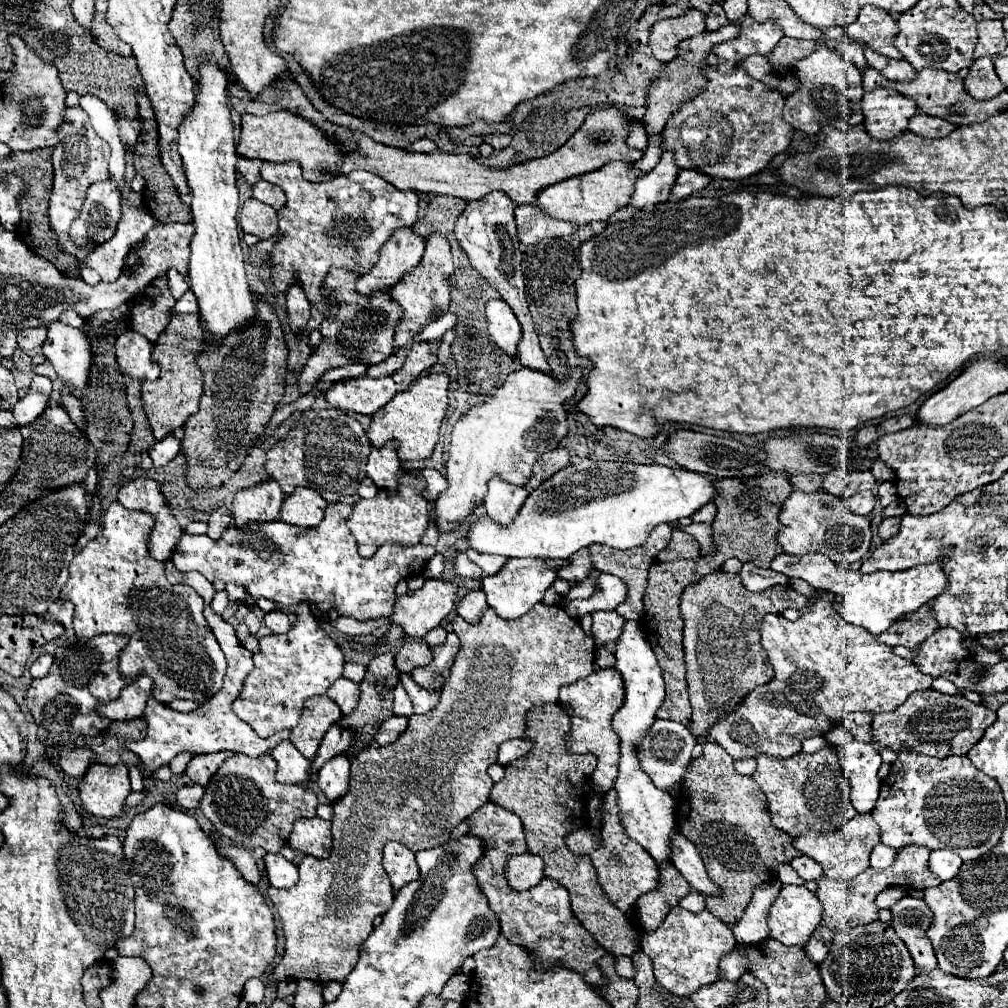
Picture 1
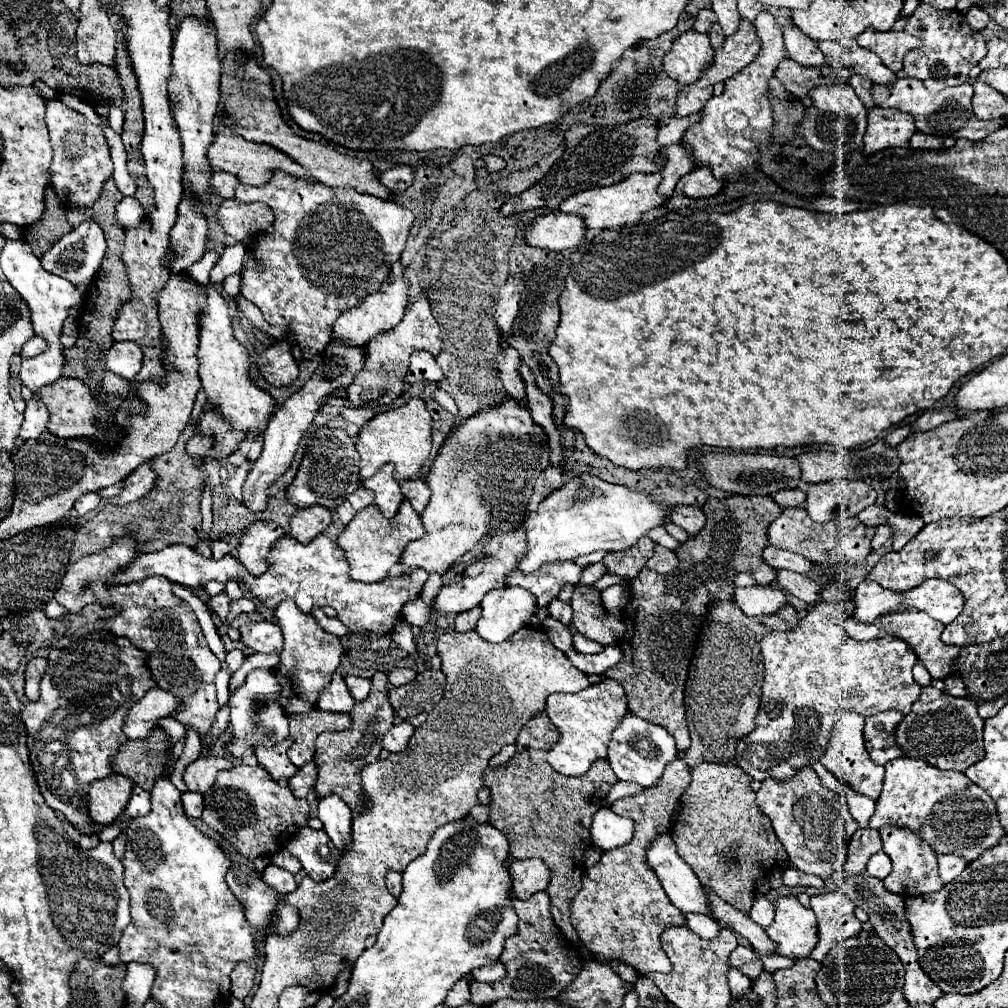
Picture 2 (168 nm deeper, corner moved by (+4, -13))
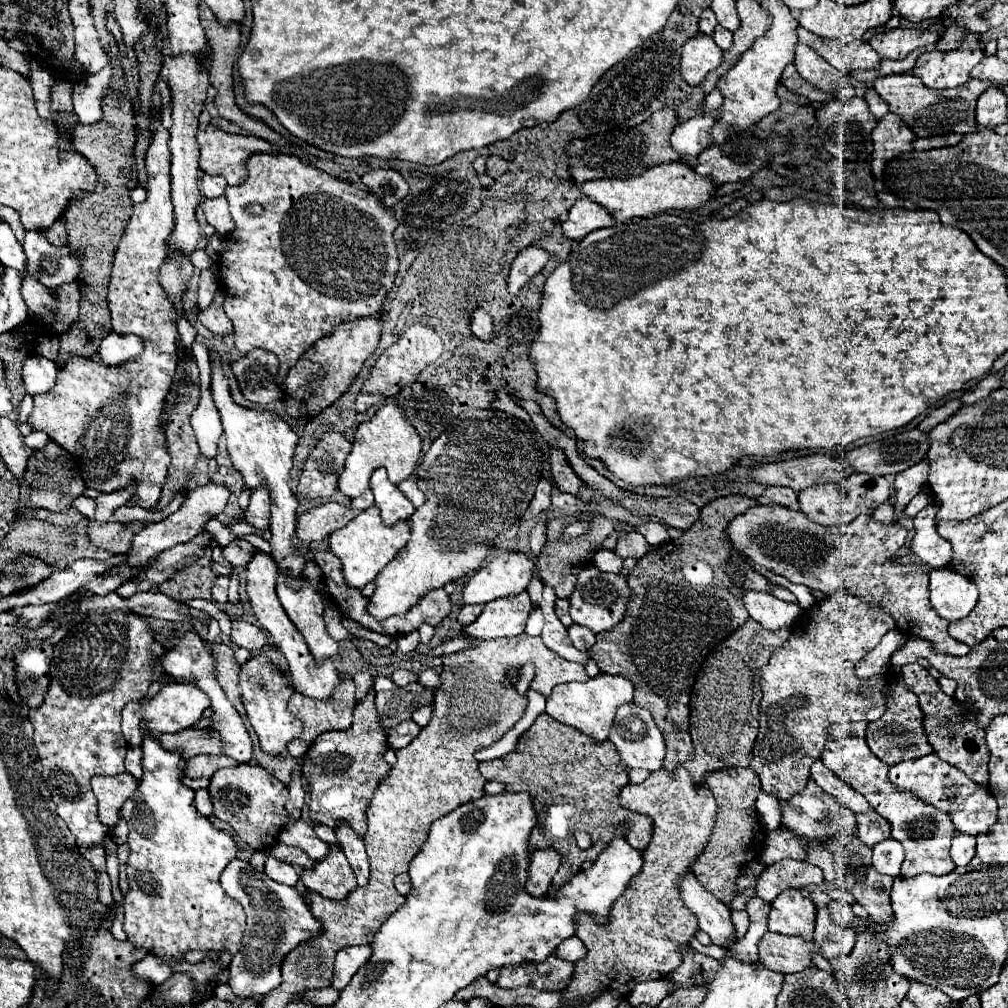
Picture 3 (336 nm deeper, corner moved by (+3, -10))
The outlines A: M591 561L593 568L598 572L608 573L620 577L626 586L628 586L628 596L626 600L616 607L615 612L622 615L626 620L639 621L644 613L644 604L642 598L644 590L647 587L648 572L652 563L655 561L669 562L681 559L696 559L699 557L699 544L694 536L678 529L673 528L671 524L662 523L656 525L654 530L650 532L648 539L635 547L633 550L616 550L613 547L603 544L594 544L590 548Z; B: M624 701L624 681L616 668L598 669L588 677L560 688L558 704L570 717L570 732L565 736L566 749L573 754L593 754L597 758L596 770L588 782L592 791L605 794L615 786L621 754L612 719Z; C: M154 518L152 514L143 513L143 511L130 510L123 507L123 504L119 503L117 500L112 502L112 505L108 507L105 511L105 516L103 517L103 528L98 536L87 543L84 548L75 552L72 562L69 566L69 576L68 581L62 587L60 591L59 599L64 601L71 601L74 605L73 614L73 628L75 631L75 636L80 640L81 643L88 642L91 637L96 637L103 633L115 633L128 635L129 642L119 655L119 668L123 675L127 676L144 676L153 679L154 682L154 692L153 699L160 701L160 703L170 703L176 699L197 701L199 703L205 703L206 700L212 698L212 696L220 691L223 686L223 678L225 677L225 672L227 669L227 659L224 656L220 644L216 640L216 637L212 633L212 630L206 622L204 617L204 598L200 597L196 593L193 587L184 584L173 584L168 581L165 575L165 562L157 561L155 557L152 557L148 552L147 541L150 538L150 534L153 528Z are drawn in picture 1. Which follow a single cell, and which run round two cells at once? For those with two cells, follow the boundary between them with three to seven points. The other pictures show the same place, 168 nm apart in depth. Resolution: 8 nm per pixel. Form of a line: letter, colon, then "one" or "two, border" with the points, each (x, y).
A: two, border (673, 528), (669, 541), (655, 556), (657, 559)
B: one
C: one

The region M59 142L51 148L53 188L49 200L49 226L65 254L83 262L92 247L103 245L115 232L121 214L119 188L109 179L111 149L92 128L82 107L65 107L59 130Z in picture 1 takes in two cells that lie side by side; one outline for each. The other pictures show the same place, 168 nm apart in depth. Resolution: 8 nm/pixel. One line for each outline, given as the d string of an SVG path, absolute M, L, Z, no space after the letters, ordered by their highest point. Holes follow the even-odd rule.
M65 107L59 130L59 142L51 148L51 163L53 165L53 188L49 200L49 226L56 234L57 243L65 254L73 255L77 262L83 262L92 248L80 248L71 241L69 228L74 219L80 215L80 208L84 203L89 187L93 183L104 182L109 178L109 159L111 149L92 128L91 120L82 107Z
M109 178L89 187L80 215L69 228L71 241L80 248L103 245L115 232L121 214L119 188Z

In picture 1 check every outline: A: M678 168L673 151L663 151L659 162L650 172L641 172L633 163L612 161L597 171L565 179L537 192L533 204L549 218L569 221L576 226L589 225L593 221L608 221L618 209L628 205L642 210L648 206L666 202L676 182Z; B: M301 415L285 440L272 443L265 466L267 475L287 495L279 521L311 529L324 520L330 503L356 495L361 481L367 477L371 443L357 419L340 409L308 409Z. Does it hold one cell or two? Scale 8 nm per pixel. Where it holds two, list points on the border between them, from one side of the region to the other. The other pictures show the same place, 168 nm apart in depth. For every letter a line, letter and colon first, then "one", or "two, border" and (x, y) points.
A: two, border (645, 173), (634, 183), (631, 197), (628, 200), (629, 204)
B: two, border (287, 496), (297, 486), (307, 486), (316, 490), (329, 503)

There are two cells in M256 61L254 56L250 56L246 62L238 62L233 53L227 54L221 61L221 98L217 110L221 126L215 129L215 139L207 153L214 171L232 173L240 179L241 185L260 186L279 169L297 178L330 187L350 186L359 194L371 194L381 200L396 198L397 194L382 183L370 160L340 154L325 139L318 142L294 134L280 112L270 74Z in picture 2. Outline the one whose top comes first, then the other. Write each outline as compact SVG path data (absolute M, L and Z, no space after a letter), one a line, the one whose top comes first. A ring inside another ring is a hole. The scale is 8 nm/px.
M233 53L227 54L225 60L221 61L221 98L217 110L221 126L252 142L263 142L275 146L278 150L291 156L292 159L296 159L302 167L306 168L310 176L326 186L350 186L359 194L371 194L381 200L396 198L397 194L382 183L381 177L376 174L370 160L356 158L351 154L340 154L338 150L334 149L333 144L325 139L318 142L294 134L294 130L286 124L287 122L280 112L277 99L274 97L273 81L270 74L264 69L264 66L258 65L256 61L254 56L250 56L246 62L238 62Z
M223 126L215 129L215 139L208 148L207 156L214 171L232 173L240 179L241 185L260 186L268 182L277 169L284 170L297 178L303 178L303 180L317 182L307 173L306 168L282 150L263 142L252 142Z

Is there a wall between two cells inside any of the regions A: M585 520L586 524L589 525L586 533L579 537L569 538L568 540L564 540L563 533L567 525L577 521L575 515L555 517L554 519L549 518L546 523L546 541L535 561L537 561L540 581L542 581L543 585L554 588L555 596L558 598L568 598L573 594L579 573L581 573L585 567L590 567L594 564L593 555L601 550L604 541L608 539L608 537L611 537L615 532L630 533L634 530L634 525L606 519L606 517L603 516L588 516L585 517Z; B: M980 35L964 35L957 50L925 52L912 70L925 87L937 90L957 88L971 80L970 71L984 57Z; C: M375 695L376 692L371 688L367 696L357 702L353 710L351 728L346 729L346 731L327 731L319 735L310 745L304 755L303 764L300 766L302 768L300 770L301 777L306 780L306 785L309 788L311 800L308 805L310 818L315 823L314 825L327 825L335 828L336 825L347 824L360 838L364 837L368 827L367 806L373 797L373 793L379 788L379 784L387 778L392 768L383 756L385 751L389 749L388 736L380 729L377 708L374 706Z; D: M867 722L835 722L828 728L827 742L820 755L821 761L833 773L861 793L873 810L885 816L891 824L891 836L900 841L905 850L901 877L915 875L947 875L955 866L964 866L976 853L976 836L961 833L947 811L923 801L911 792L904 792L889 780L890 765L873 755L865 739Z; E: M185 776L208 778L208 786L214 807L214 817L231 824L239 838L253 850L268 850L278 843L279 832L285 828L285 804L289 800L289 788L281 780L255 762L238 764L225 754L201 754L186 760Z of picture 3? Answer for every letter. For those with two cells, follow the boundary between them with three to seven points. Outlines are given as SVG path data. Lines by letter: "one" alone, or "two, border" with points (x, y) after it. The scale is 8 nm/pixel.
A: one
B: one
C: one
D: two, border (957, 831), (952, 837), (949, 850), (950, 857), (956, 865)
E: two, border (238, 764), (230, 767), (221, 767), (208, 778)

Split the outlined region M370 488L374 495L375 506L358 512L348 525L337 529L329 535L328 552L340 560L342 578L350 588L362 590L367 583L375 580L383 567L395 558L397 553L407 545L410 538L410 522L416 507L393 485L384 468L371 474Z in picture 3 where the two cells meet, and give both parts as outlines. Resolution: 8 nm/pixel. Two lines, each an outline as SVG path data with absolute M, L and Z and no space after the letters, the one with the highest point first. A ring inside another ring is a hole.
M384 468L376 469L371 474L370 488L375 506L380 509L380 517L386 527L391 527L398 521L411 520L416 507L407 500L398 486L389 481Z
M371 506L365 511L358 512L348 525L333 531L328 538L328 552L333 553L340 560L345 584L350 588L362 590L367 583L373 582L381 569L407 545L410 538L410 522L398 521L397 524L386 527L381 520L380 509Z

